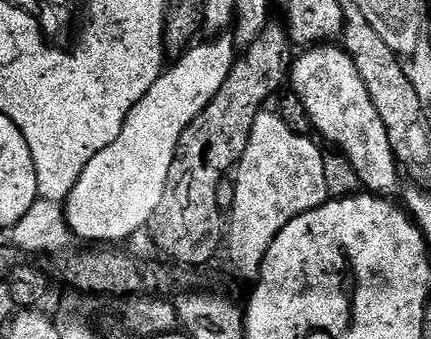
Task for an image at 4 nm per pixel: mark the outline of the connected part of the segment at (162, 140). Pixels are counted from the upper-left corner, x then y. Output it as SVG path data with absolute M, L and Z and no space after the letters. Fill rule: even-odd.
M222 32L215 38L215 42L191 45L181 58L167 65L156 84L128 112L120 136L88 160L88 168L80 172L80 180L76 180L64 203L66 224L75 239L87 238L90 244L118 244L114 242L132 237L149 223L156 204L160 204L160 196L164 196L168 168L172 168L176 144L180 144L184 128L208 108L234 67L233 37Z

